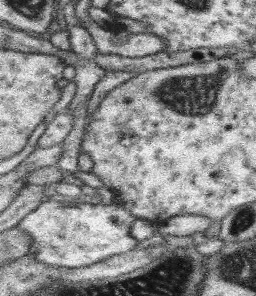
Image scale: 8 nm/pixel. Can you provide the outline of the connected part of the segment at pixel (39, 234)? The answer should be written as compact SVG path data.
M84 200L81 203L49 201L41 203L27 214L18 227L32 237L34 244L31 252L38 253L36 258L39 261L58 265L59 268L78 269L111 259L115 255L136 251L139 239L132 231L137 218L120 202L96 205Z

